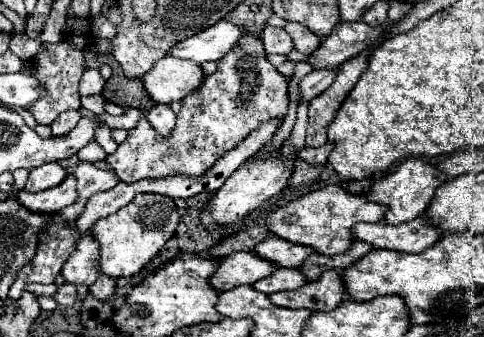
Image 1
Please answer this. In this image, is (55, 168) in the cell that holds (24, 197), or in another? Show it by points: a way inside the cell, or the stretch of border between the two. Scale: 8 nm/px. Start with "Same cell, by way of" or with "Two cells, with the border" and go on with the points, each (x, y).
Two cells, with the border (24, 189), (27, 190), (27, 192), (42, 192), (43, 190), (54, 188), (55, 186), (62, 184), (63, 180), (65, 180), (68, 174)

